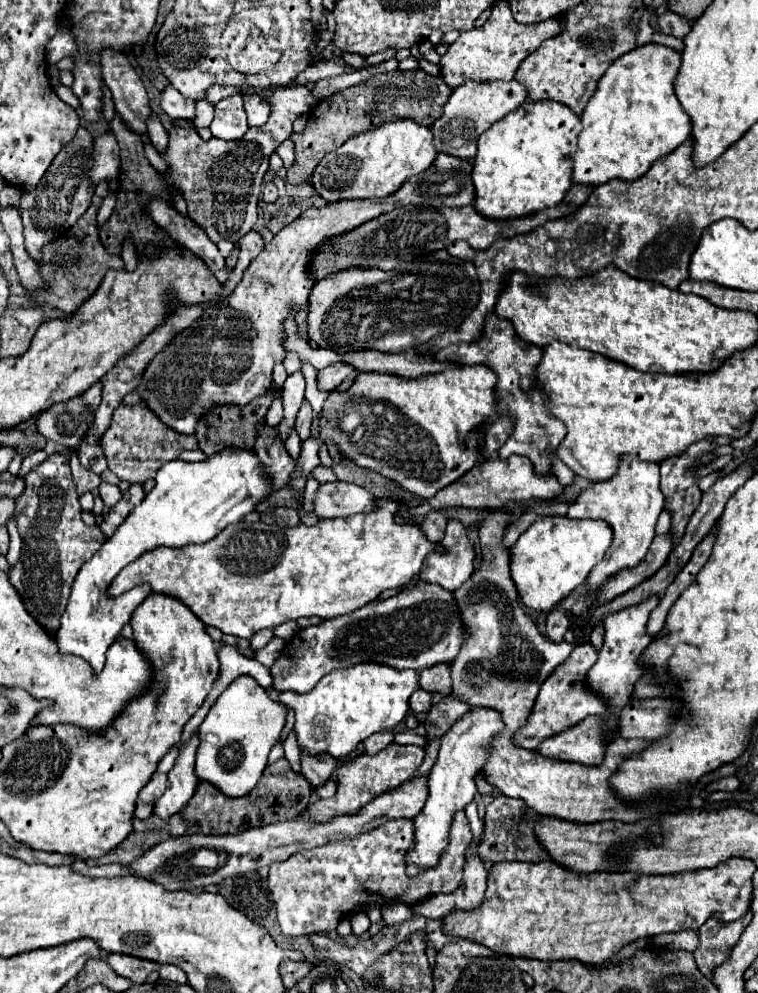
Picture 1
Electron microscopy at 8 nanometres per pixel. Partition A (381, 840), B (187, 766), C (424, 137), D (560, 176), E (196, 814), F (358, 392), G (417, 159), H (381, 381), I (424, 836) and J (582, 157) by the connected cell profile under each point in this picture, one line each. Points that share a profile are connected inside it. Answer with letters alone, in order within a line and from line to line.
A
B
C G
D
E
F H
I
J

